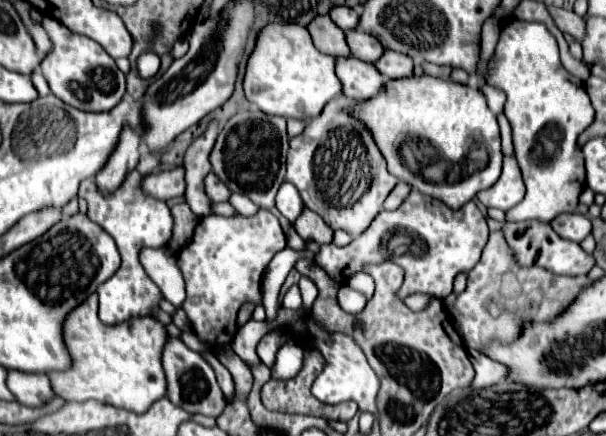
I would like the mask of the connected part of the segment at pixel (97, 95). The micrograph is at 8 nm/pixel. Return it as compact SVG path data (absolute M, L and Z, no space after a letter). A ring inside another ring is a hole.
M44 16L42 28L46 30L52 42L52 48L42 58L40 70L52 94L64 100L66 104L78 110L86 110L86 112L106 112L114 108L126 92L126 76L116 66L116 62L106 54L106 50L92 38L70 32L68 28L64 28L64 24L60 24L54 18Z

